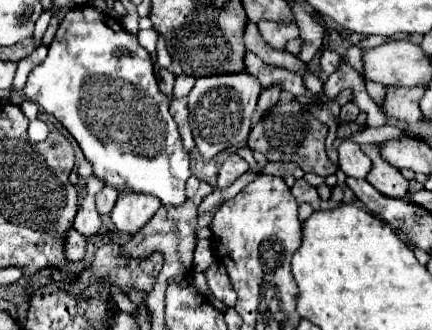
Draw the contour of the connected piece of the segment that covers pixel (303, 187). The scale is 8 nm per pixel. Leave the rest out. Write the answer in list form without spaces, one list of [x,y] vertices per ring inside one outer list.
[[[295,180],[295,184],[293,184],[293,188],[291,188],[291,192],[293,192],[293,196],[295,196],[295,200],[301,204],[301,202],[309,202],[315,210],[325,210],[325,208],[335,208],[335,206],[339,206],[339,202],[335,204],[333,200],[321,200],[319,198],[319,194],[317,194],[317,188],[315,186],[311,186],[307,180]]]

